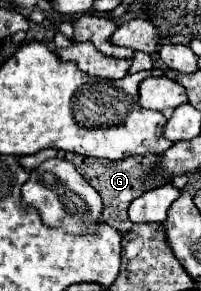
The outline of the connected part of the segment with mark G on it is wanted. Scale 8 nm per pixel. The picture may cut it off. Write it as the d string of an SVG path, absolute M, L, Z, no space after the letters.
M66 153L64 157L66 161L70 161L72 165L76 165L78 173L86 177L86 181L100 193L102 201L104 201L104 211L100 221L108 223L110 227L118 229L120 233L126 233L132 229L132 221L128 219L128 205L132 199L140 197L142 193L166 185L164 179L150 179L150 173L154 169L154 165L158 163L156 155L146 155L146 157L128 157L122 161L108 161L108 159L92 159L92 157L84 157L84 155L76 155L76 153Z

